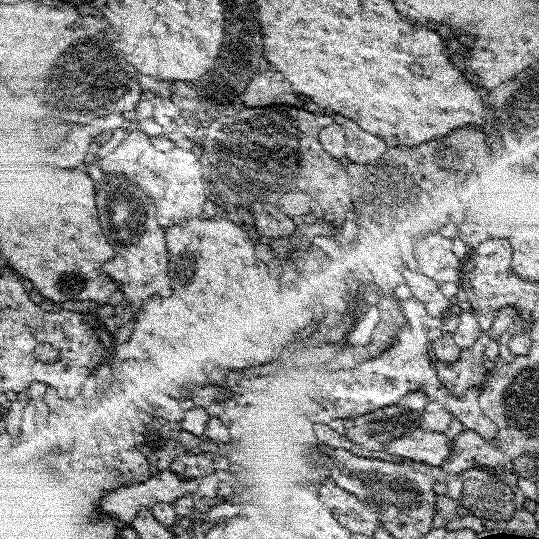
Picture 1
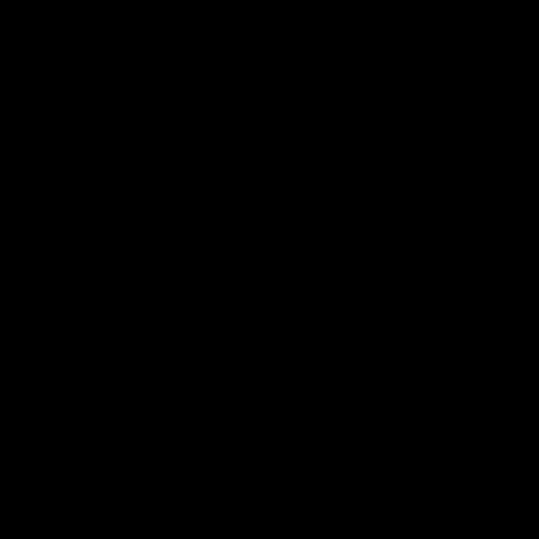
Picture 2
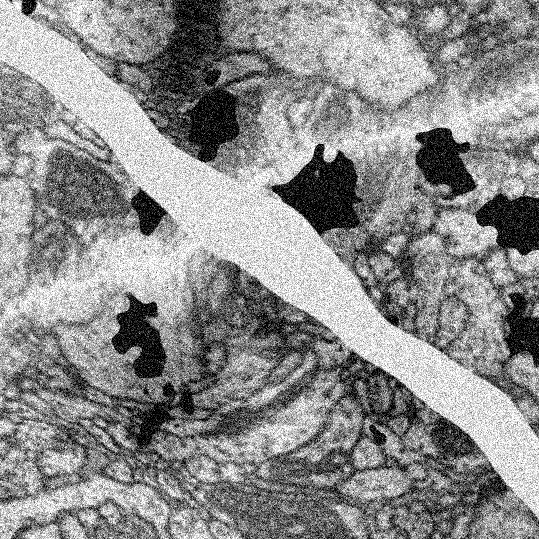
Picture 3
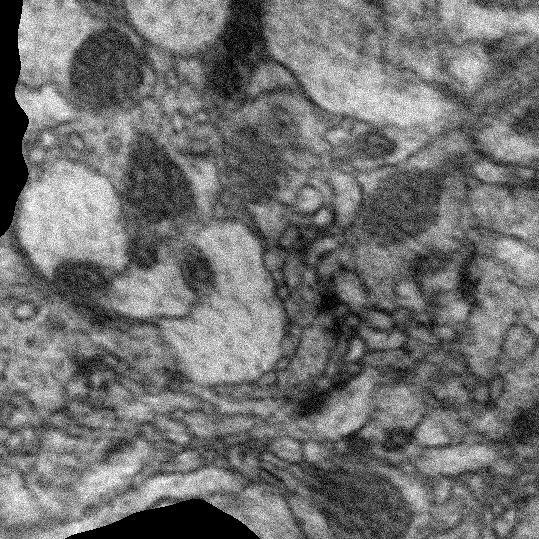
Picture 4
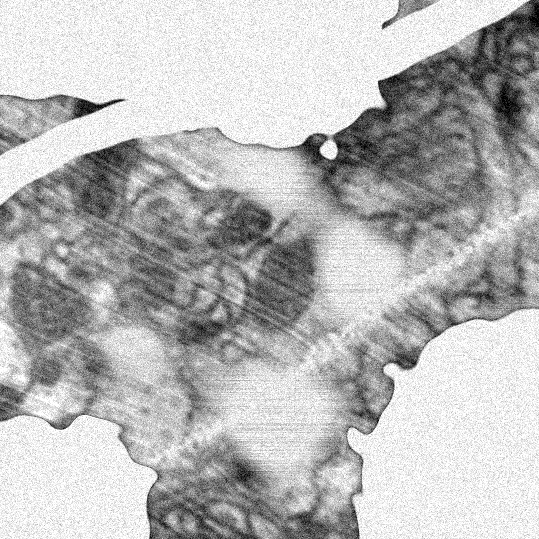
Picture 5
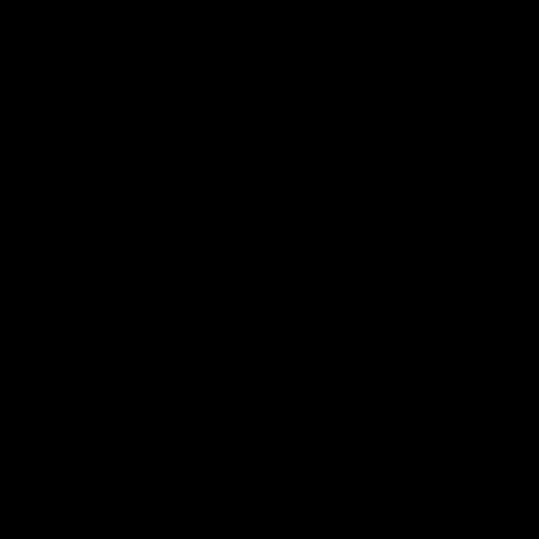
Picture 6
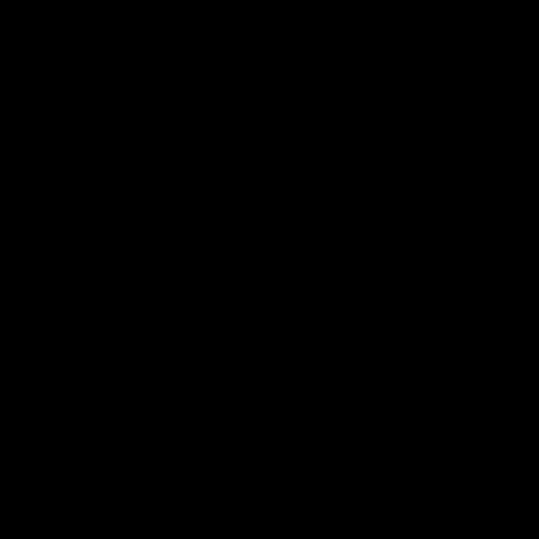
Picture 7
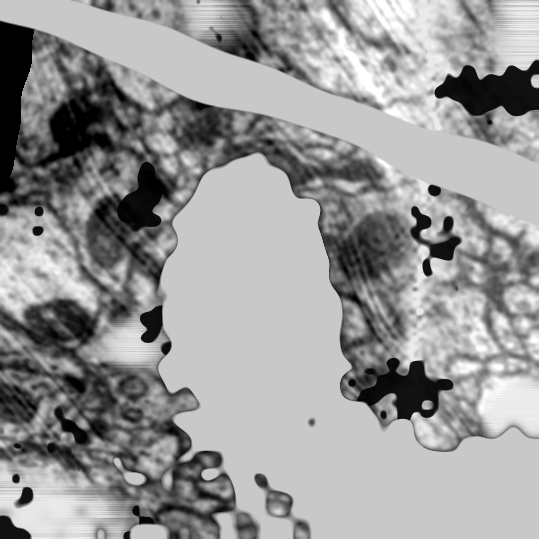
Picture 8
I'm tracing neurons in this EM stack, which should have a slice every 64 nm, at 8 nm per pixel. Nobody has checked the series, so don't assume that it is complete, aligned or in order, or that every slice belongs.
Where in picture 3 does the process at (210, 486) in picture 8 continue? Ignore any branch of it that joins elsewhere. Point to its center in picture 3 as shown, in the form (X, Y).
(122, 471)

